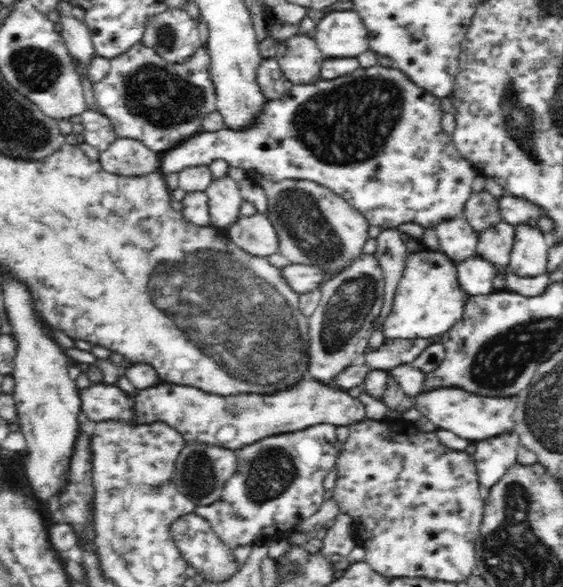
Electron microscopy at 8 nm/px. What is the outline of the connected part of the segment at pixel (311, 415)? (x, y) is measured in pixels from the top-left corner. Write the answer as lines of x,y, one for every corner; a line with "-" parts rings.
301,378
280,394
236,394
218,396
196,386
160,382
152,388
138,390
132,397
138,418
134,423
162,421
179,430
184,442
208,441
238,450
240,447
284,431
304,430
316,423
348,426
365,416
365,404
336,386

